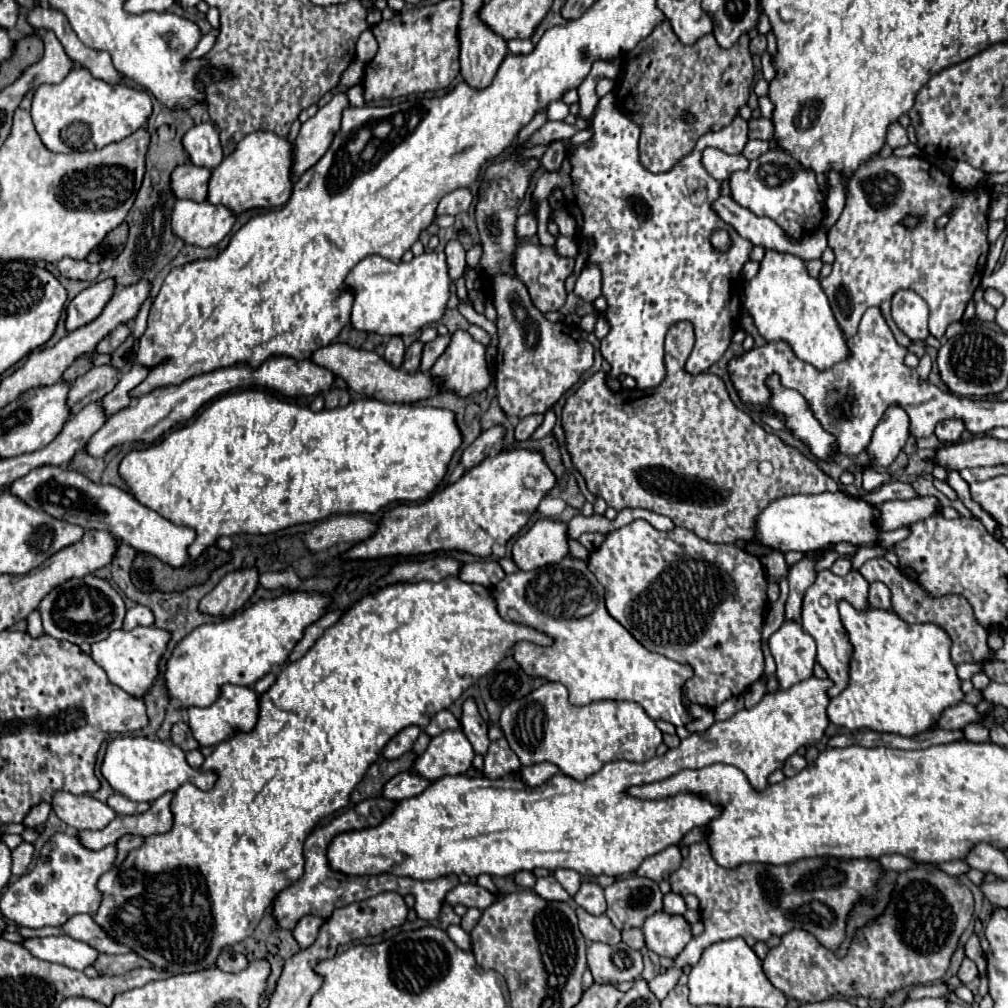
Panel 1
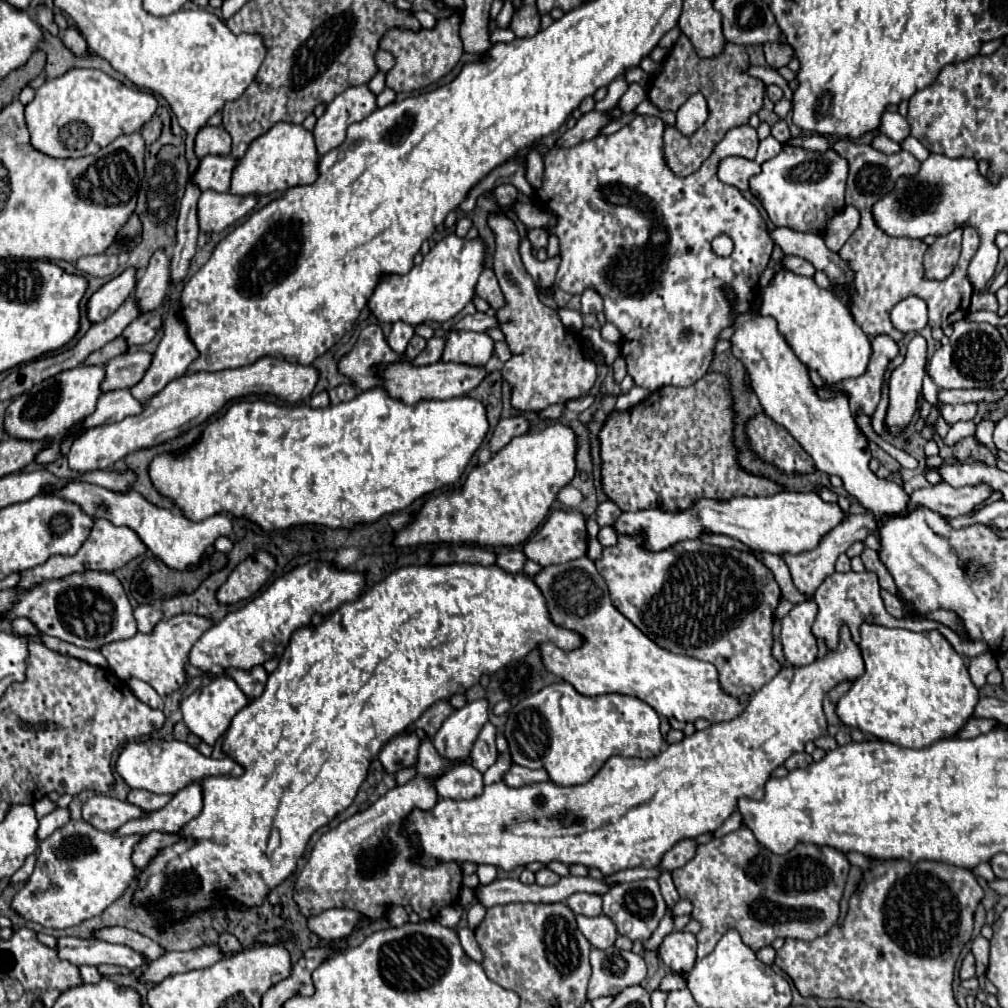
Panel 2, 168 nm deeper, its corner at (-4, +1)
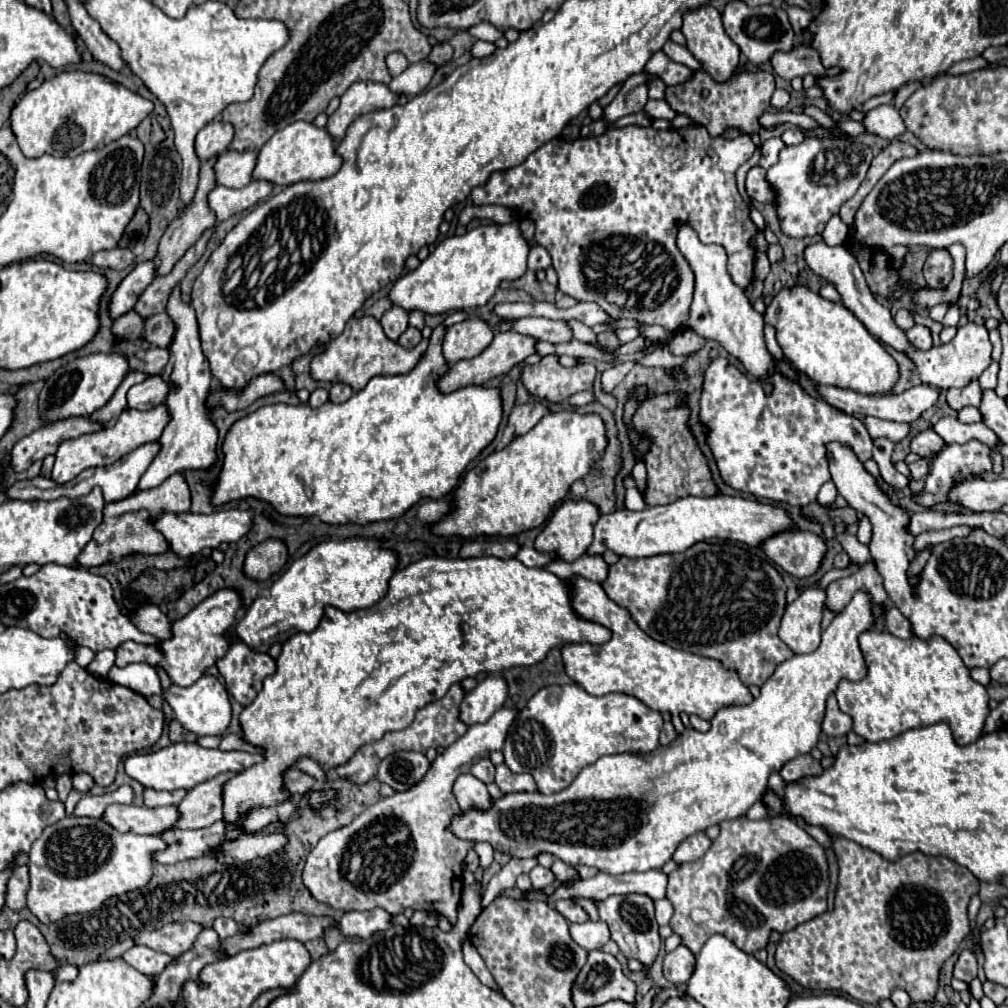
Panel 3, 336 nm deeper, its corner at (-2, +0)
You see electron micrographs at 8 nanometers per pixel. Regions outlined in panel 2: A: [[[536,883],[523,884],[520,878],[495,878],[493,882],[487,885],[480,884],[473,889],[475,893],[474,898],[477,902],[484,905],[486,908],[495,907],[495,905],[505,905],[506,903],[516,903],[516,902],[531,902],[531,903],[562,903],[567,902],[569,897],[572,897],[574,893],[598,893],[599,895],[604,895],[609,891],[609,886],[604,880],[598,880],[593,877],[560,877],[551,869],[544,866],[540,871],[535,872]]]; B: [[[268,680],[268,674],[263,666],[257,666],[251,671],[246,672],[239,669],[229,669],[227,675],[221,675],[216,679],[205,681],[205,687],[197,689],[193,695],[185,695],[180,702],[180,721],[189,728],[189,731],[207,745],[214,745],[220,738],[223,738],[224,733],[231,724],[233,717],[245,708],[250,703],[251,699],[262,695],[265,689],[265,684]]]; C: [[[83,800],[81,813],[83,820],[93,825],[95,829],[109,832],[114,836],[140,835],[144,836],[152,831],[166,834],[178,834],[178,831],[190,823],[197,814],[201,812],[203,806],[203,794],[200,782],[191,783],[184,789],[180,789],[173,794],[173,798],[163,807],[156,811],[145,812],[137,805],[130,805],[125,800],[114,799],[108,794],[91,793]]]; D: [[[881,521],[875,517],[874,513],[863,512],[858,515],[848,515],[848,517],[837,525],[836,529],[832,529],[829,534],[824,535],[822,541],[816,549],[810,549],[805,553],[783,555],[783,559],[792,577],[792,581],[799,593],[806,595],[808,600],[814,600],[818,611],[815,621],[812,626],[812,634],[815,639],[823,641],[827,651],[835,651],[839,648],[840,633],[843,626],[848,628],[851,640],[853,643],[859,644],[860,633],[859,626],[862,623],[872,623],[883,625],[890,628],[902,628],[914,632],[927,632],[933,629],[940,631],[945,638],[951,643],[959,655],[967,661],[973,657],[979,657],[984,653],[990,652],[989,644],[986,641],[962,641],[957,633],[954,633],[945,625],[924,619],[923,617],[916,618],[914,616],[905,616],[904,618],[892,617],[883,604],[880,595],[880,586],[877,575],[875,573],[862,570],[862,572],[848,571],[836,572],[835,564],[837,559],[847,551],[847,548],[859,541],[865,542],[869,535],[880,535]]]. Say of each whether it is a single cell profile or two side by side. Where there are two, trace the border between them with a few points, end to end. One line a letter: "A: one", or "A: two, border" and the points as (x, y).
A: two, border (561, 877), (554, 884), (542, 885), (536, 882)
B: two, border (227, 675), (238, 687), (249, 700)
C: two, border (146, 814), (127, 820), (112, 834)
D: two, border (835, 572), (833, 571), (814, 590), (812, 599)

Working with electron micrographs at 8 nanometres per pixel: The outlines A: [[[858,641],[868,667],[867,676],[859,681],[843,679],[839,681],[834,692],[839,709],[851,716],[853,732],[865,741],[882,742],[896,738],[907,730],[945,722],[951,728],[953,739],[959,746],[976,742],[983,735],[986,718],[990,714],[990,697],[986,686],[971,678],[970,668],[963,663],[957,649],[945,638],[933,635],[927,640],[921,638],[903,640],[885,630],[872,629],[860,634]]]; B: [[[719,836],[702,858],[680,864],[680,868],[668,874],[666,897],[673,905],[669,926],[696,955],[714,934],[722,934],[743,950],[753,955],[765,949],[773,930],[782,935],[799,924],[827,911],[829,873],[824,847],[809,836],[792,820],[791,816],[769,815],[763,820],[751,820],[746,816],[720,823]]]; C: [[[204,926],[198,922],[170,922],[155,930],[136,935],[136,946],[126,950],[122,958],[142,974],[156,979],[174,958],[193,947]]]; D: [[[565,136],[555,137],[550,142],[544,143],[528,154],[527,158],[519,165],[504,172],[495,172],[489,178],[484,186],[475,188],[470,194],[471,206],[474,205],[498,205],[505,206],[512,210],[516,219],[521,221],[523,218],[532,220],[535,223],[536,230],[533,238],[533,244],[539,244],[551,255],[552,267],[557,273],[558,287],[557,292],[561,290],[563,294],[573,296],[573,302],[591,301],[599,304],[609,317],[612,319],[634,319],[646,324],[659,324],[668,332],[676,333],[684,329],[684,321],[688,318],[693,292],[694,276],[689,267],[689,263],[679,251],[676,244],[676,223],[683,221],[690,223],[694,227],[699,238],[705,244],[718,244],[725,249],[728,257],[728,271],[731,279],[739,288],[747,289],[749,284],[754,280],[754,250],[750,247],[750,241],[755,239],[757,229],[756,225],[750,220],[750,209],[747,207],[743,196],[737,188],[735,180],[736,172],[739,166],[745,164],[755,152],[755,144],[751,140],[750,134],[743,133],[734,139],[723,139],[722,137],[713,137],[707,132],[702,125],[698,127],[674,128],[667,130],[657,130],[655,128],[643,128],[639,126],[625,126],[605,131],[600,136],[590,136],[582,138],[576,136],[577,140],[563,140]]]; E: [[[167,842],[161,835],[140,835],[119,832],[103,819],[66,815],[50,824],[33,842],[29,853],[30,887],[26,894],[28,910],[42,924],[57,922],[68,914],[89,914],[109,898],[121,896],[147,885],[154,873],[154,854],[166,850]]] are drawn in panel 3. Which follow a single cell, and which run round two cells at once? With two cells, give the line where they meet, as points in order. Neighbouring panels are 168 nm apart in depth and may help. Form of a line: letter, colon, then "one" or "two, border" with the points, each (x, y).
A: one
B: one
C: two, border (136, 945), (146, 945), (157, 951), (168, 953), (173, 958)
D: one
E: one

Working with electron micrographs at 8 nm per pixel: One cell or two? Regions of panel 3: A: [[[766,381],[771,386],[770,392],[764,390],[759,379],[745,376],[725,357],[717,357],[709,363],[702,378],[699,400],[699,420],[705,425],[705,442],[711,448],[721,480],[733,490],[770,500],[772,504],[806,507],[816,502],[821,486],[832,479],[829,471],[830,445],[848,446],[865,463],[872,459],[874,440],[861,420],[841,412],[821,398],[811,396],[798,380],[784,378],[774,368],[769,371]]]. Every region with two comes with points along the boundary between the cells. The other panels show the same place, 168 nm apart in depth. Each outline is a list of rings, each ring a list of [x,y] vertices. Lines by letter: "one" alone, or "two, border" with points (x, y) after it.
A: one

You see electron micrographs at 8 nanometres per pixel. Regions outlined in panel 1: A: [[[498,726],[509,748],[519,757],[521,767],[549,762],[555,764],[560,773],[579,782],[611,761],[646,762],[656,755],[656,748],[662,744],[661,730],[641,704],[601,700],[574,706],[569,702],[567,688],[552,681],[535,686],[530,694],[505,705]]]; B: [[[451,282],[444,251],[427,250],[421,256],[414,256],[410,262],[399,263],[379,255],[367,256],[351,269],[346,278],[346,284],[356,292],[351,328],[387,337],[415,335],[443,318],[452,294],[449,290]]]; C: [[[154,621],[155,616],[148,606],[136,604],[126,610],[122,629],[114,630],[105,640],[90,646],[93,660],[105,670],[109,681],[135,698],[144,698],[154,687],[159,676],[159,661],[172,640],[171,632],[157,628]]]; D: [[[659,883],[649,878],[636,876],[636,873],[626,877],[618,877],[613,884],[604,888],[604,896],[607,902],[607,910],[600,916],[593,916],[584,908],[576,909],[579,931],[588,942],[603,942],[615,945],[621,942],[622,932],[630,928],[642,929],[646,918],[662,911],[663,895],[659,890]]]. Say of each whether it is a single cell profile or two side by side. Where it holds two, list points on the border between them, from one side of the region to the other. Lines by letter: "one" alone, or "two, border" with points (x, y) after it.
A: one
B: one
C: two, border (153, 625), (137, 625), (128, 630), (121, 629)
D: two, border (605, 913), (610, 922), (621, 933)

